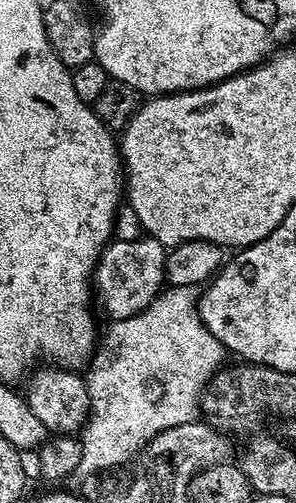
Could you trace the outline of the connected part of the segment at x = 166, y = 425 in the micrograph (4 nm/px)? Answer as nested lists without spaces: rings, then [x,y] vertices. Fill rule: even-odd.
[[[192,286],[167,287],[143,312],[107,325],[84,372],[90,416],[80,432],[83,458],[77,471],[79,477],[102,472],[105,468],[124,463],[126,459],[129,461],[132,454],[141,452],[147,442],[156,438],[156,434],[172,430],[172,426],[195,423],[200,416],[202,393],[223,367],[222,359],[228,356],[226,349],[202,321],[200,292]]]

